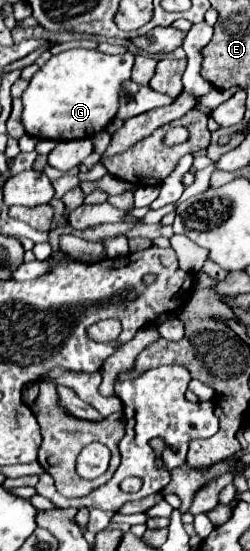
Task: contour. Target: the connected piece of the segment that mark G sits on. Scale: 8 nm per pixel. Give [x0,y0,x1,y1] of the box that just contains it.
[23,49,133,141]

